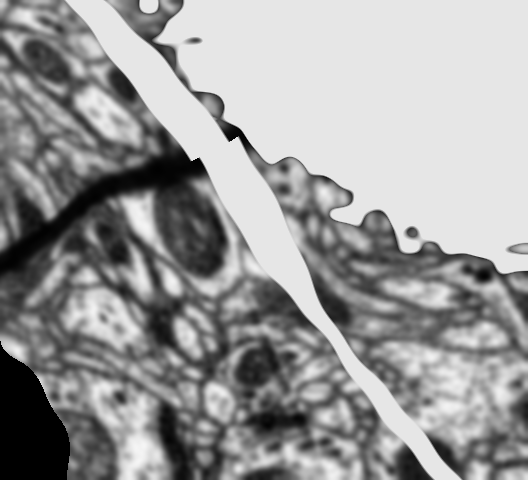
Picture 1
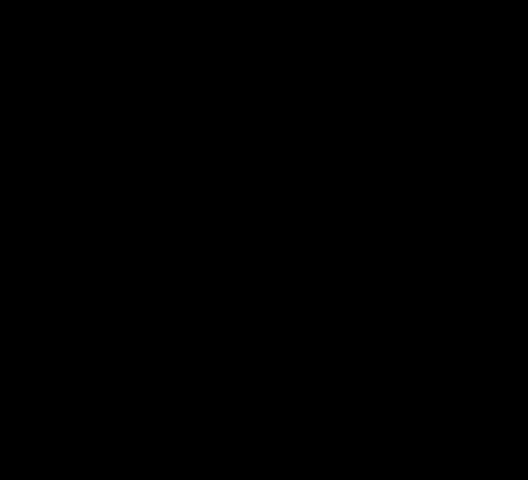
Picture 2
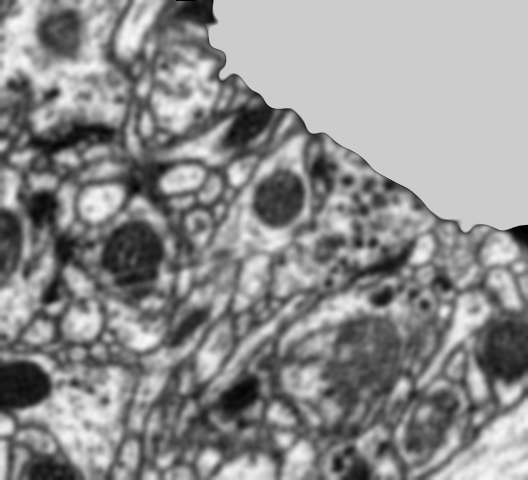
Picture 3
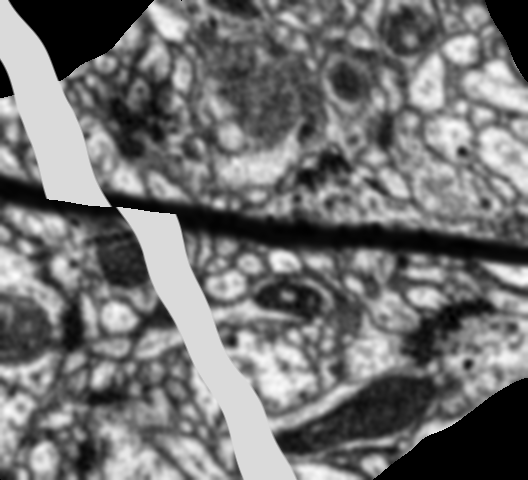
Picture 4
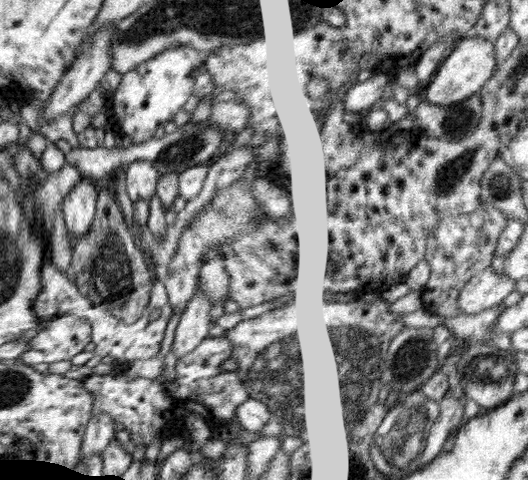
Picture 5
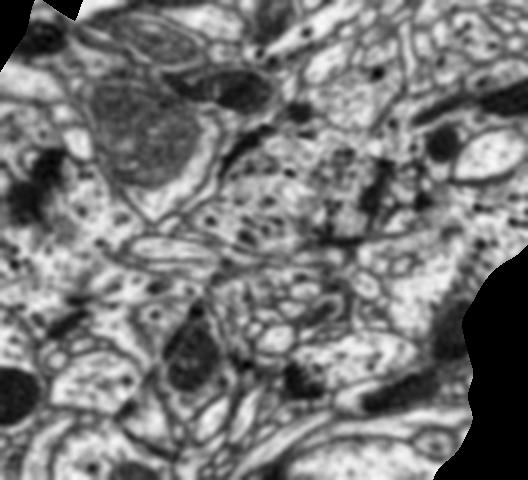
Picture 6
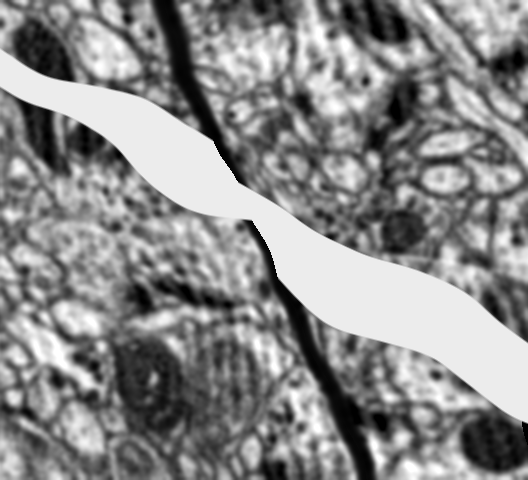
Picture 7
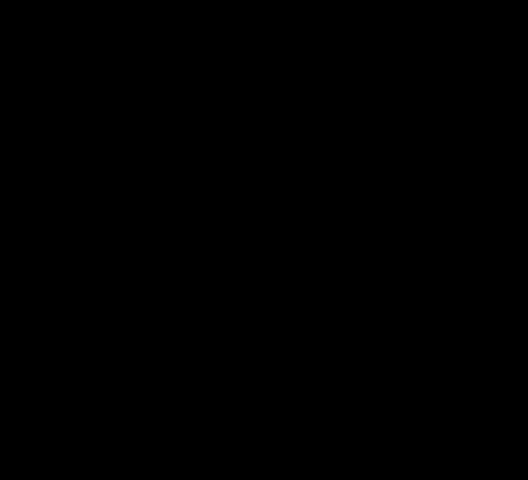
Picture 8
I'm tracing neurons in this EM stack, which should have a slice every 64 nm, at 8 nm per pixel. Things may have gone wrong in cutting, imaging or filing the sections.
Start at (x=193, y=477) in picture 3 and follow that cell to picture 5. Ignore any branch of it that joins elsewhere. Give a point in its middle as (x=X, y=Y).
(x=141, y=476)

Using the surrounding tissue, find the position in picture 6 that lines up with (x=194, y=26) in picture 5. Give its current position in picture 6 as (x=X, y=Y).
(x=431, y=357)

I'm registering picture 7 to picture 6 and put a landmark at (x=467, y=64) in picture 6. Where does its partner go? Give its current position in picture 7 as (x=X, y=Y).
(x=6, y=153)

